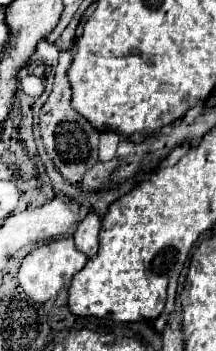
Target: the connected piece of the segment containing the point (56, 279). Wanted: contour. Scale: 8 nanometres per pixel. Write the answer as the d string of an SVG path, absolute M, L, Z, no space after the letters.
M60 239L60 241L52 241L52 243L46 243L46 245L40 245L34 251L30 251L24 257L22 265L20 265L20 271L18 271L20 287L24 289L24 293L34 303L42 305L42 303L46 303L50 299L56 299L58 291L72 281L74 273L82 271L86 261L88 261L88 257L74 247L72 239Z

